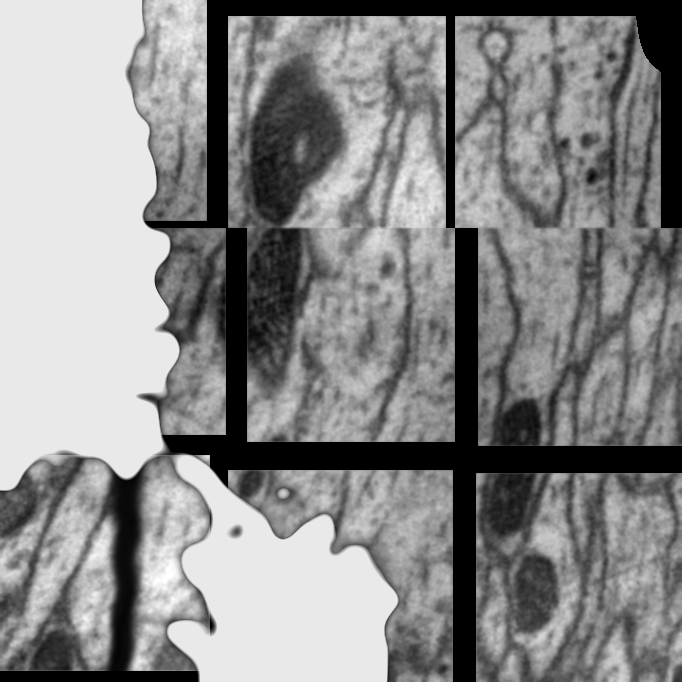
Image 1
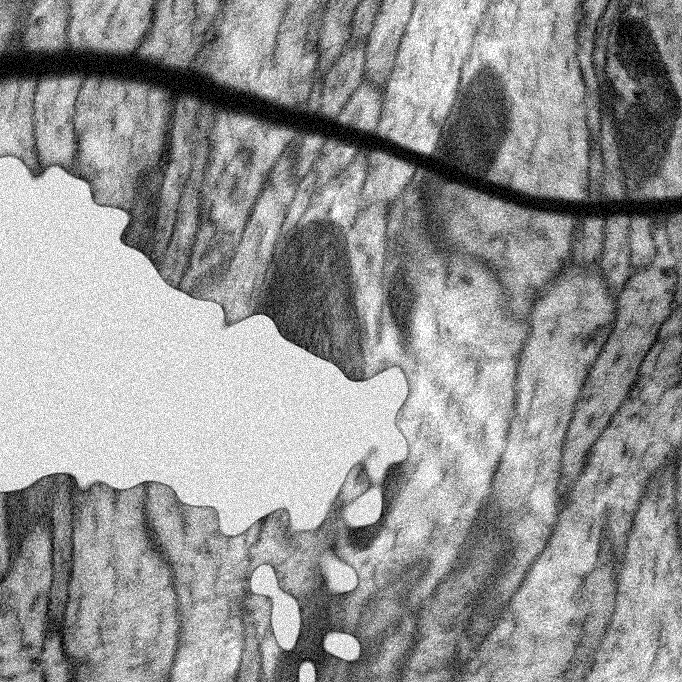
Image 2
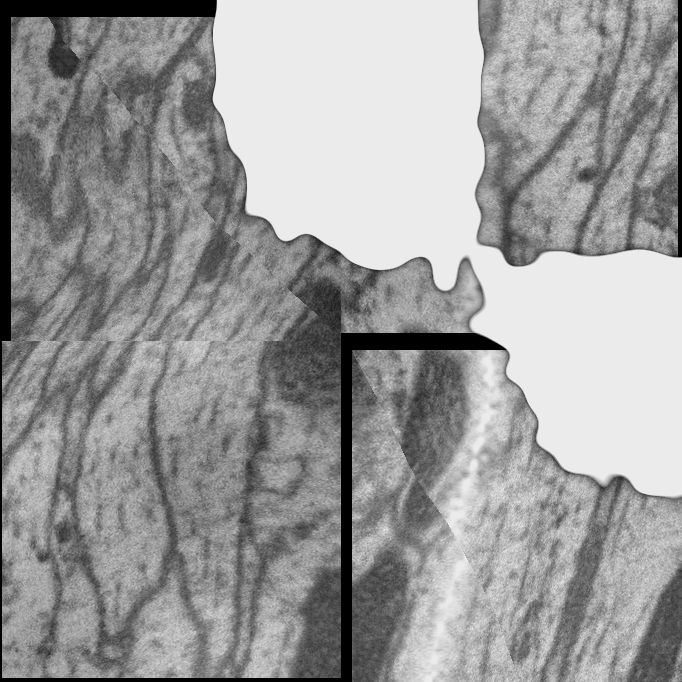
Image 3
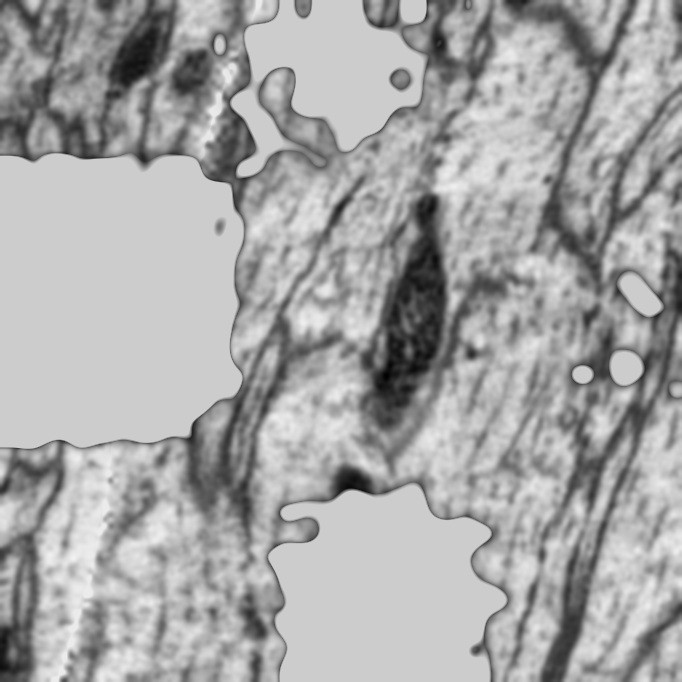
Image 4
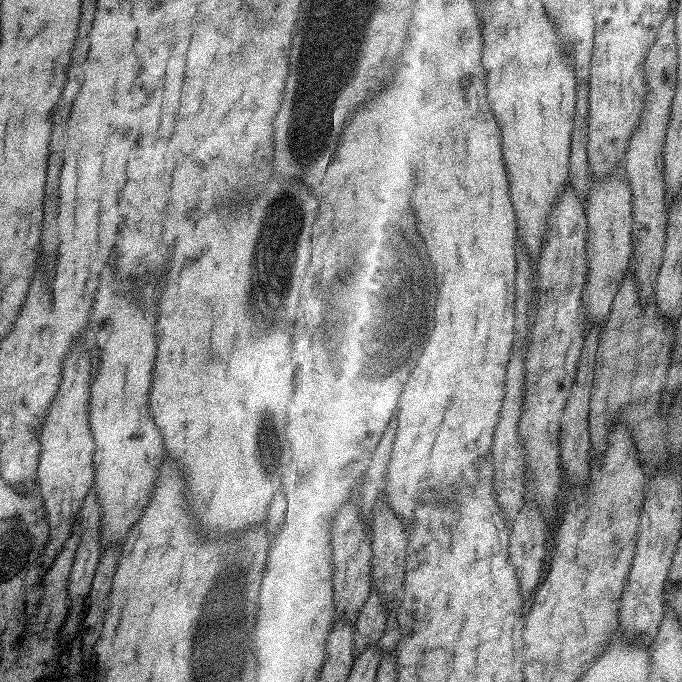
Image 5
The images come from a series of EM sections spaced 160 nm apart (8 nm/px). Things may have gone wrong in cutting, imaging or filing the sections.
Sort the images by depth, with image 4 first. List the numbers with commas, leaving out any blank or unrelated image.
4, 1, 3, 5, 2

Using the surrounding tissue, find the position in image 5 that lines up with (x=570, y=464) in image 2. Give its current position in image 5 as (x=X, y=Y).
(x=100, y=269)

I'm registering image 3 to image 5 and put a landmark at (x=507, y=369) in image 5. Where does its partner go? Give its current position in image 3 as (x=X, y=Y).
(x=212, y=295)

